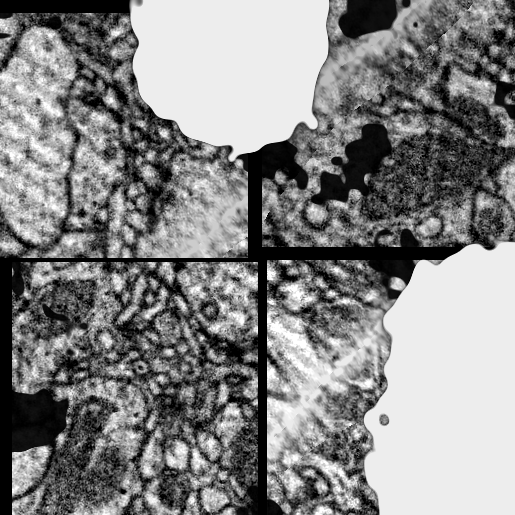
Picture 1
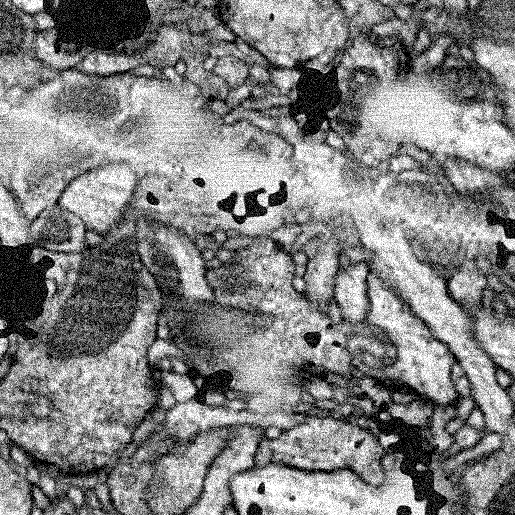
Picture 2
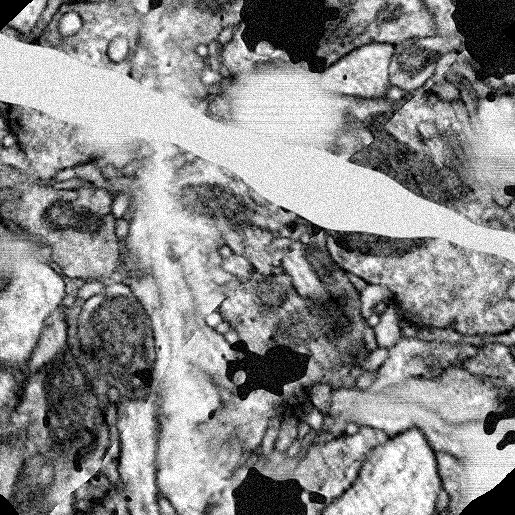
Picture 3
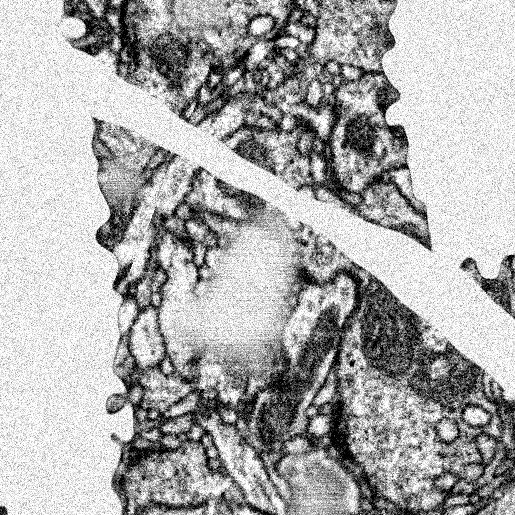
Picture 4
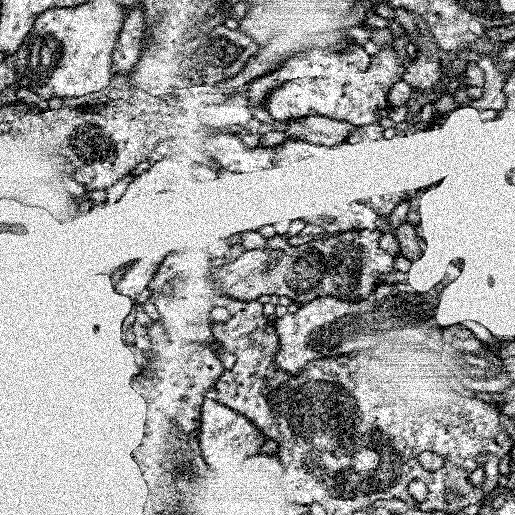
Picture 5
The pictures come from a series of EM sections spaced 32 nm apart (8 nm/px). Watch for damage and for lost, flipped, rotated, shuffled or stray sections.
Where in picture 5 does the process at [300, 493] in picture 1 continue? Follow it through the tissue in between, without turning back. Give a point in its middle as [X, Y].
[205, 175]

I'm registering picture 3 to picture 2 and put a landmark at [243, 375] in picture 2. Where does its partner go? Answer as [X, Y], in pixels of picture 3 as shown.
[334, 366]

